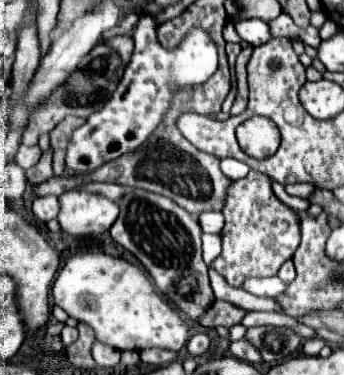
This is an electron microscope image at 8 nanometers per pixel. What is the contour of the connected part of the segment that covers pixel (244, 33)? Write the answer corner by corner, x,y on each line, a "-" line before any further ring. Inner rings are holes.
243,19
243,21
237,21
235,23
235,31
241,37
241,41
245,41
245,43
249,43
253,47
257,47
261,43
267,43
271,39
267,23
261,21
261,19

